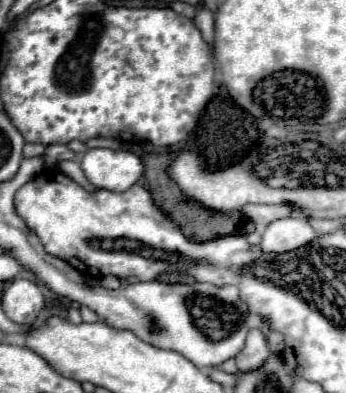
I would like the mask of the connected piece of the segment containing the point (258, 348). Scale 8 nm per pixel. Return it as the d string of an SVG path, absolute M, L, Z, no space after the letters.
M251 329L247 335L247 345L245 349L235 357L239 373L243 371L255 371L255 367L263 367L267 361L267 355L271 355L267 341L259 329Z

